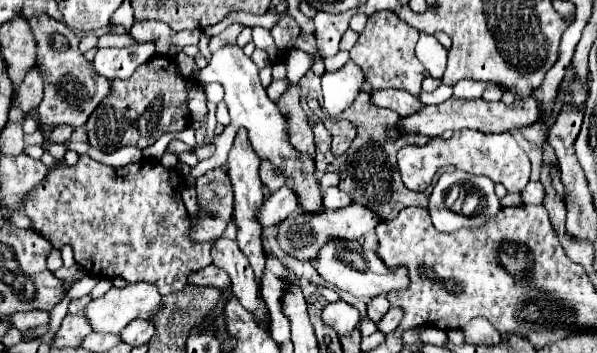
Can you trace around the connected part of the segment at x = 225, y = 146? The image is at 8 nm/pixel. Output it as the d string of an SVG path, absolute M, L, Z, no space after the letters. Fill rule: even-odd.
M224 46L218 52L212 54L212 60L208 62L208 66L204 70L200 70L198 74L198 82L220 82L226 90L224 102L226 100L236 100L236 102L226 102L230 108L230 124L225 127L220 135L216 135L213 139L216 150L208 161L199 161L197 165L191 168L190 177L198 178L204 175L208 170L221 167L226 164L228 153L231 149L235 132L241 127L248 130L248 140L256 150L268 150L268 152L256 152L260 160L270 162L276 174L286 176L286 184L294 190L296 198L298 198L298 206L302 214L318 214L324 206L322 206L322 190L318 184L318 176L316 176L316 168L314 168L314 158L310 154L300 154L288 140L288 122L286 118L280 114L278 106L266 96L264 86L260 84L258 78L258 66L238 48L238 46Z

